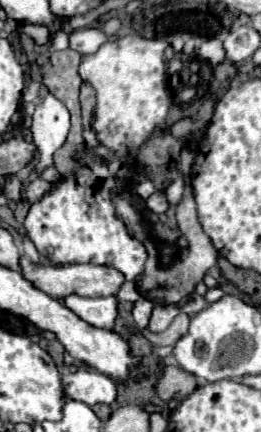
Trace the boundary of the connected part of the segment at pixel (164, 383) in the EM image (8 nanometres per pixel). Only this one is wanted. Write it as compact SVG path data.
M165 367L161 379L155 385L155 391L161 399L169 401L183 401L185 397L189 397L189 393L193 393L199 387L197 377L193 377L191 373L185 373L179 367Z

